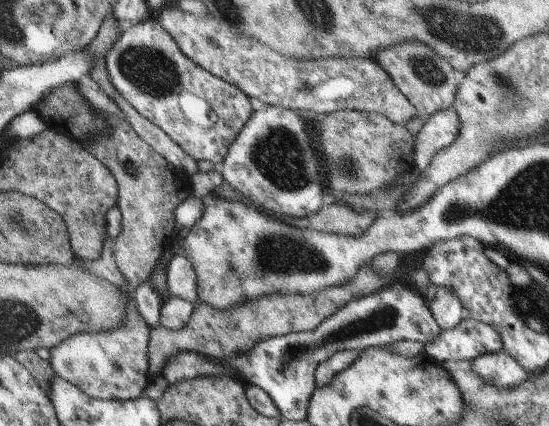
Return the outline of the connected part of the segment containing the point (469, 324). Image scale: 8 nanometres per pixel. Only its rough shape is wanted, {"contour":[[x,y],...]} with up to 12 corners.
{"contour":[[464,317],[424,354],[440,363],[500,352],[502,336]]}

